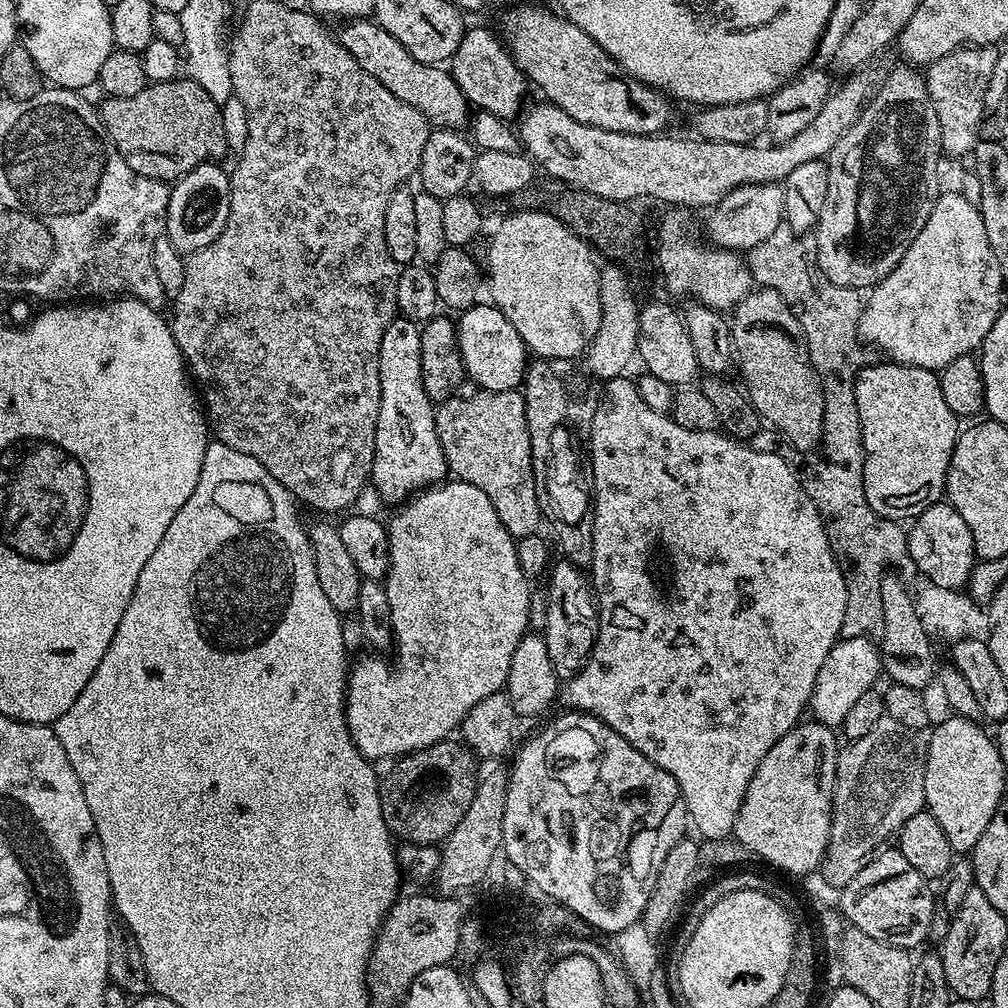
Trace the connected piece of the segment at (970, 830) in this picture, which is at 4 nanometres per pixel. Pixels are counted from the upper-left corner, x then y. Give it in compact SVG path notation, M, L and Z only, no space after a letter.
M951 715L948 720L935 725L931 729L932 737L927 737L926 747L928 757L924 767L926 778L926 790L924 791L924 803L926 810L942 826L946 834L946 842L950 842L953 853L968 854L982 838L986 826L990 826L990 818L994 818L994 810L998 810L998 802L1006 795L1004 788L1004 776L1006 769L1002 766L1002 758L996 749L996 741L980 729L981 725L966 717Z

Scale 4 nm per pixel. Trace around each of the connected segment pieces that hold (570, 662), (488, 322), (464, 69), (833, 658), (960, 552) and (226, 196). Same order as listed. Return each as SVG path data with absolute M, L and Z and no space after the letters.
M567 562L553 563L547 573L546 626L542 630L546 650L550 650L550 662L556 671L557 681L573 680L582 669L596 645L596 635L600 629L598 605L594 599L590 580L581 569Z
M477 302L471 308L463 309L459 316L460 320L455 321L456 341L460 347L467 379L473 380L477 389L486 392L511 392L519 389L524 383L524 370L530 363L530 353L525 348L518 330L514 330L508 319L488 302Z
M469 27L462 42L458 42L458 50L450 61L450 71L473 109L489 112L507 121L511 121L512 116L521 115L525 107L524 91L530 88L530 84L497 33L495 36L488 28Z
M845 635L837 640L836 645L826 654L826 662L822 662L822 670L818 670L818 678L814 682L814 690L810 701L810 712L821 724L829 726L843 725L846 713L862 698L862 694L873 691L877 687L876 679L882 676L880 650L875 639L867 635Z
M937 502L921 510L907 529L907 559L916 563L916 572L932 580L940 587L960 590L967 585L972 567L978 559L974 550L974 540L970 528L962 519L962 514L947 502Z
M216 162L199 164L171 185L166 235L182 254L191 254L202 250L202 246L210 246L210 242L222 234L222 226L226 226L226 218L230 214L232 181L229 173L223 172L220 167Z

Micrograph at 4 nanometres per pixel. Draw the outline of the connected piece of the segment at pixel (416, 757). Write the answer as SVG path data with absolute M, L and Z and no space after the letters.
M456 738L440 740L417 752L401 756L380 780L382 818L397 841L439 845L462 821L474 800L478 757Z

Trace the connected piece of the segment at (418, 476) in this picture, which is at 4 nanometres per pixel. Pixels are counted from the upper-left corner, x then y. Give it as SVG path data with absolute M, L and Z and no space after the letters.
M397 318L386 326L380 347L380 389L382 398L378 406L370 484L382 499L396 506L413 494L441 483L449 475L444 451L438 442L434 401L422 386L422 342L416 321Z

